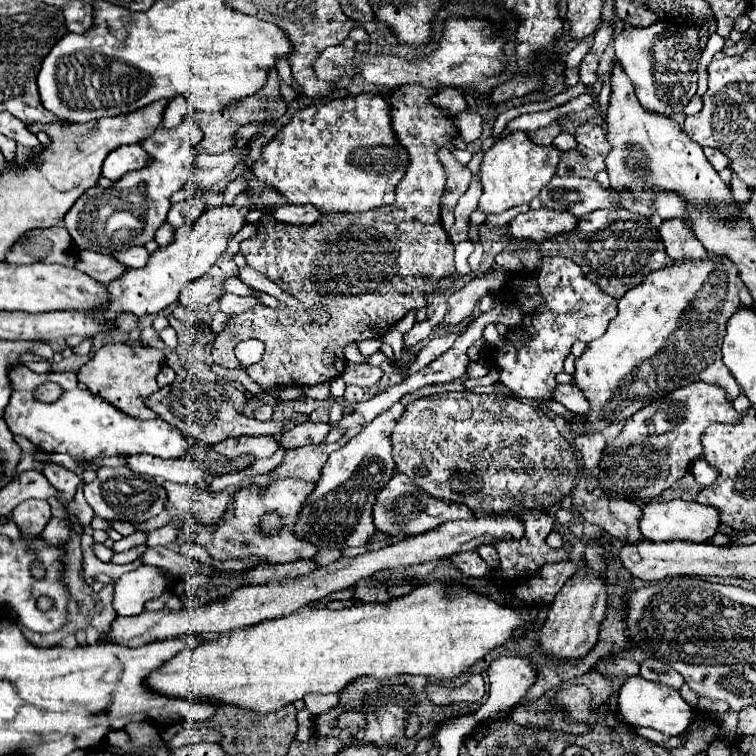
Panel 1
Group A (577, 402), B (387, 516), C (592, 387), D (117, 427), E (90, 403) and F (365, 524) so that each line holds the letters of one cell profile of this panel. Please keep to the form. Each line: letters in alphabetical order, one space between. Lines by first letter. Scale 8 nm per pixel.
A
B
C
D E
F

